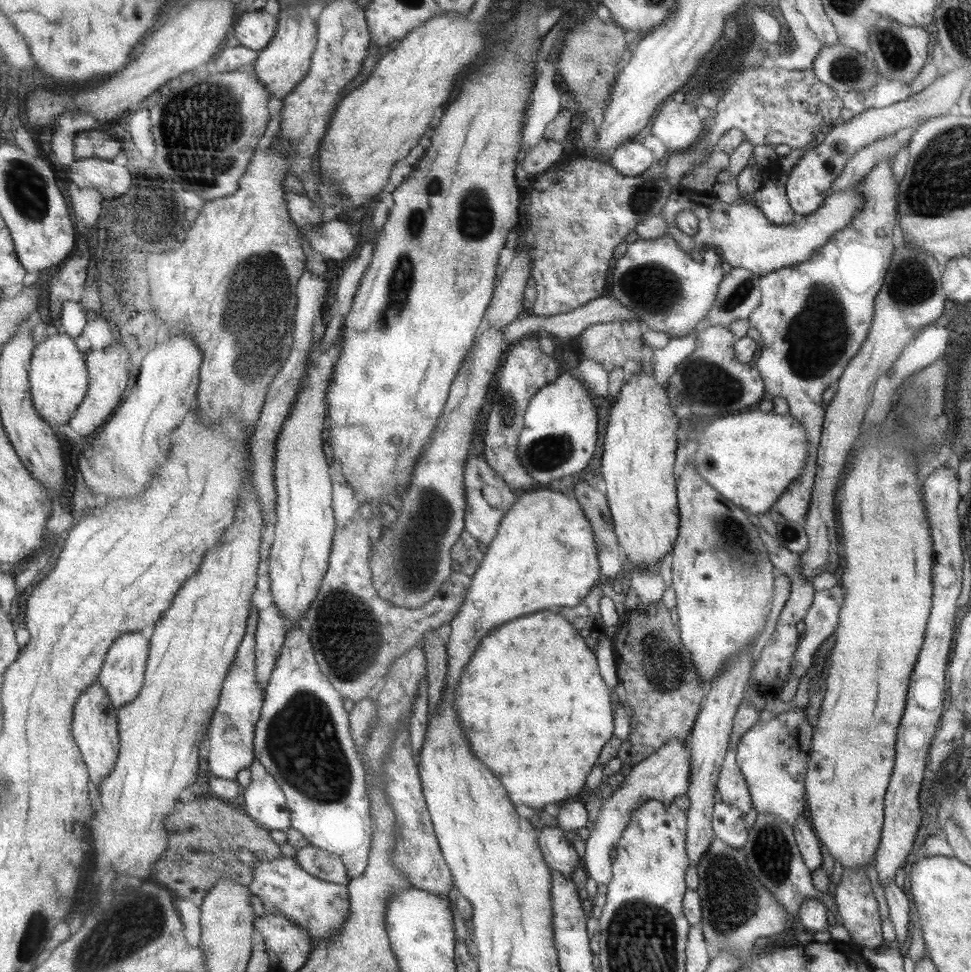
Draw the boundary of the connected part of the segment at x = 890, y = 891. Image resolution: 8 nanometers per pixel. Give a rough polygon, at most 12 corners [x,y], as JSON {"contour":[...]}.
{"contour":[[891,880],[885,888],[887,910],[897,942],[903,946],[909,926],[909,902]]}

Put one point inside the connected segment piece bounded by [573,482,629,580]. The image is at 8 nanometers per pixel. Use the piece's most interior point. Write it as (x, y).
(597, 508)

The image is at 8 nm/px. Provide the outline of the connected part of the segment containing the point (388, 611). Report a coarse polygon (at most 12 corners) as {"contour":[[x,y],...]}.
{"contour":[[373,508],[335,532],[303,630],[321,672],[355,704],[473,584],[455,572],[423,608],[379,596]]}

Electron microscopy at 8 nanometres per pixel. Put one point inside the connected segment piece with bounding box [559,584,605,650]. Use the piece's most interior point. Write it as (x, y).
(587, 617)

